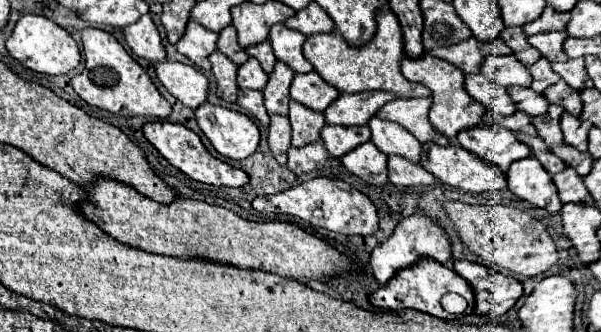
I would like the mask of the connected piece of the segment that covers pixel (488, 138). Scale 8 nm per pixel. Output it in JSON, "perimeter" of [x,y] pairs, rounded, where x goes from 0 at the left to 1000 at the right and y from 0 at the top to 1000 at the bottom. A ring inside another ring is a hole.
{"perimeter":[[[790,383],[780,395],[767,395],[760,407],[760,431],[837,521],[854,485],[884,467],[880,443],[860,425],[854,395],[840,383]]]}

